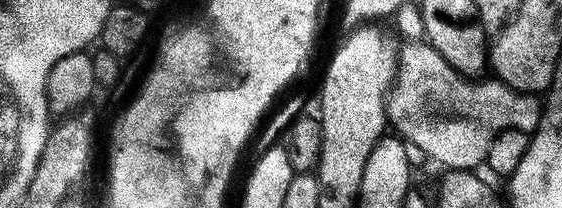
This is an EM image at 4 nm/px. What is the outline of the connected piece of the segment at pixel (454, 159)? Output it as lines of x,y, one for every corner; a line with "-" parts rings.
425,42
419,45
403,43
398,54
396,83
390,89
386,101
386,119
389,127
403,141
420,146
428,161
443,164
443,169
477,169
477,164
481,165
485,161
492,142
500,133
509,128
527,134
533,133
542,121
544,111
543,101
537,95
517,92
497,78
489,79
475,82
473,79
461,76
459,72
452,70
452,66
448,66
448,62
444,62
444,58
440,58
435,48

